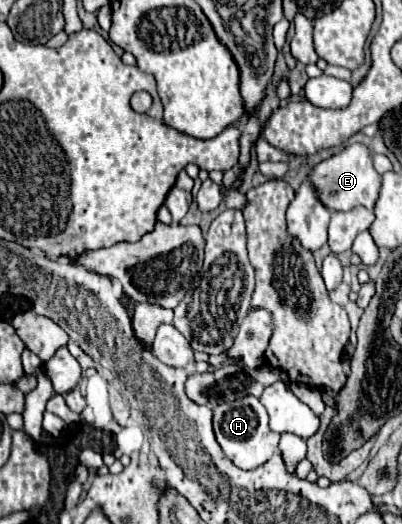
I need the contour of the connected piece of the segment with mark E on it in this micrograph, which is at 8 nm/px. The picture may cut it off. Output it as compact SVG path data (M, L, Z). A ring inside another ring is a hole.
M361 142L349 144L339 154L333 154L331 158L313 166L309 172L309 180L315 192L319 192L319 202L327 206L331 212L347 212L355 206L373 208L379 196L379 188L381 188L381 176L373 168L371 152Z

